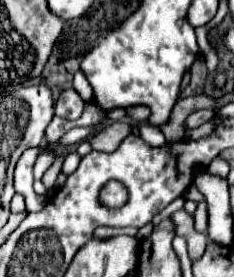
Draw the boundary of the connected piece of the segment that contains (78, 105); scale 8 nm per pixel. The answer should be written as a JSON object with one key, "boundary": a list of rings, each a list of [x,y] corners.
{"boundary":[[[66,88],[56,100],[56,114],[68,120],[78,120],[84,112],[84,106],[86,102],[80,98],[80,94],[74,88]]]}

